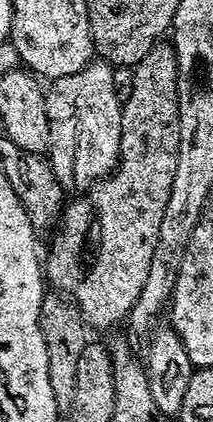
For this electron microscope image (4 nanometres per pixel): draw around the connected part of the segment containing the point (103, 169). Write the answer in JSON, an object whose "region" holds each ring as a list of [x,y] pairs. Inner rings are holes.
{"region":[[[93,59],[82,71],[74,75],[55,78],[47,86],[44,102],[46,115],[50,119],[50,143],[47,156],[53,173],[68,191],[87,191],[95,181],[102,181],[115,170],[120,160],[120,136],[122,135],[122,104],[115,89],[113,66],[107,61]]]}

